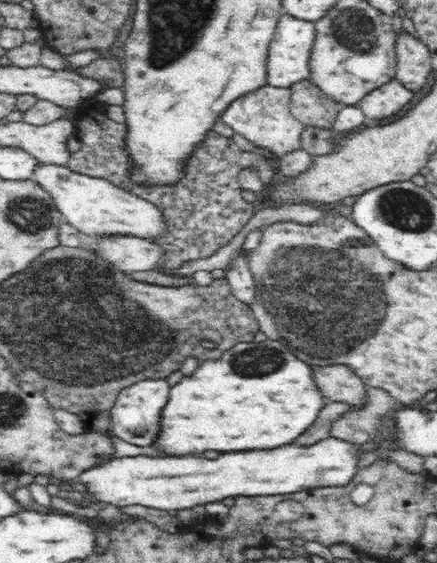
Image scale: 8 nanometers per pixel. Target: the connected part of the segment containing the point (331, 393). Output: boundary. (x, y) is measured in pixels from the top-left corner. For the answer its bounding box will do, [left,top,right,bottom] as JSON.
[311,366,367,406]

